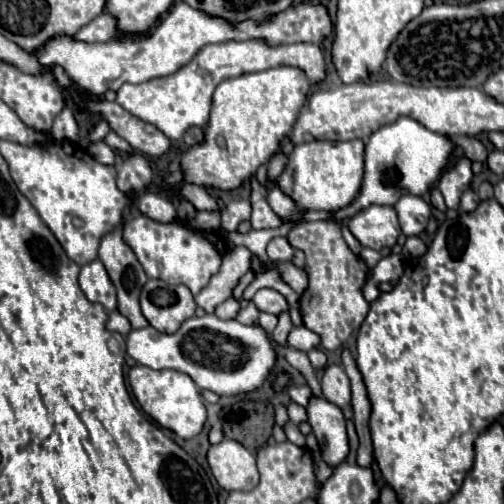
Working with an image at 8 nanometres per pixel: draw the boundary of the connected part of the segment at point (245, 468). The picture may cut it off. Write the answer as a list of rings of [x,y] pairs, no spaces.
[[[225,438],[207,452],[209,468],[227,492],[233,490],[253,490],[259,484],[259,474],[255,466],[255,456],[235,440]]]

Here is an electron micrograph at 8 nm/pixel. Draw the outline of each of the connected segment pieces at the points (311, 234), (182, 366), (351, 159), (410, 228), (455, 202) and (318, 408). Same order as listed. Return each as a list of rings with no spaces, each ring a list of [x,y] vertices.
[[[303,222],[297,224],[285,236],[289,244],[305,254],[305,272],[309,276],[307,294],[299,298],[299,308],[303,316],[303,324],[321,338],[323,350],[337,350],[345,344],[353,330],[361,326],[369,312],[369,302],[363,298],[363,284],[367,278],[367,264],[351,252],[349,262],[349,246],[343,240],[341,228],[333,222]]]
[[[215,314],[193,316],[193,318],[185,320],[183,326],[175,334],[157,332],[153,326],[133,330],[127,336],[127,354],[137,364],[143,364],[143,366],[149,366],[155,370],[169,368],[169,370],[189,374],[201,390],[211,390],[219,396],[237,396],[237,394],[249,394],[249,392],[259,390],[277,364],[277,348],[271,342],[271,338],[267,336],[265,328],[261,328],[259,324],[247,326],[247,324],[241,324],[237,320],[221,320]]]
[[[363,140],[349,142],[307,142],[295,146],[283,174],[277,178],[277,186],[289,192],[297,204],[305,210],[337,212],[347,208],[359,194],[363,182]]]
[[[401,196],[395,210],[405,236],[419,236],[431,218],[431,206],[419,196]]]
[[[467,158],[459,160],[447,172],[443,172],[443,176],[441,176],[437,186],[439,186],[441,194],[443,194],[445,204],[447,204],[449,210],[457,210],[459,208],[459,198],[471,186],[471,180],[473,180],[471,162]]]
[[[311,396],[307,406],[309,424],[313,426],[313,434],[319,440],[323,458],[329,466],[337,466],[345,460],[349,452],[345,418],[339,406],[325,400],[323,396]]]

